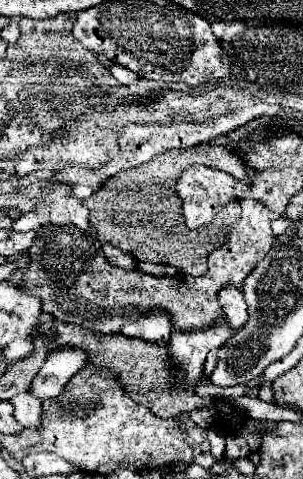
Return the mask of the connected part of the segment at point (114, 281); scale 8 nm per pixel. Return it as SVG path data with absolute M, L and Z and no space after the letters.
M239 200L241 202L241 218L237 222L237 226L231 228L227 242L213 250L209 254L209 270L205 276L171 276L171 278L155 278L149 276L145 272L131 272L131 270L123 270L117 266L111 266L107 262L107 258L103 256L101 244L89 236L89 232L83 232L75 226L41 226L37 230L37 236L31 244L29 252L29 264L23 270L23 280L19 282L19 286L25 290L25 294L35 294L35 298L41 300L41 312L51 314L53 318L61 320L61 322L73 322L81 328L99 332L99 334L119 334L121 326L125 326L127 322L131 322L135 316L145 316L151 310L163 310L171 316L171 324L173 330L181 332L181 330L205 330L207 326L213 326L215 320L225 318L221 304L219 304L219 290L225 286L235 286L239 288L243 284L243 280L253 272L253 268L259 264L259 260L267 254L267 250L275 244L275 236L271 232L271 222L279 218L279 214L271 212L265 204L261 204L259 200Z

